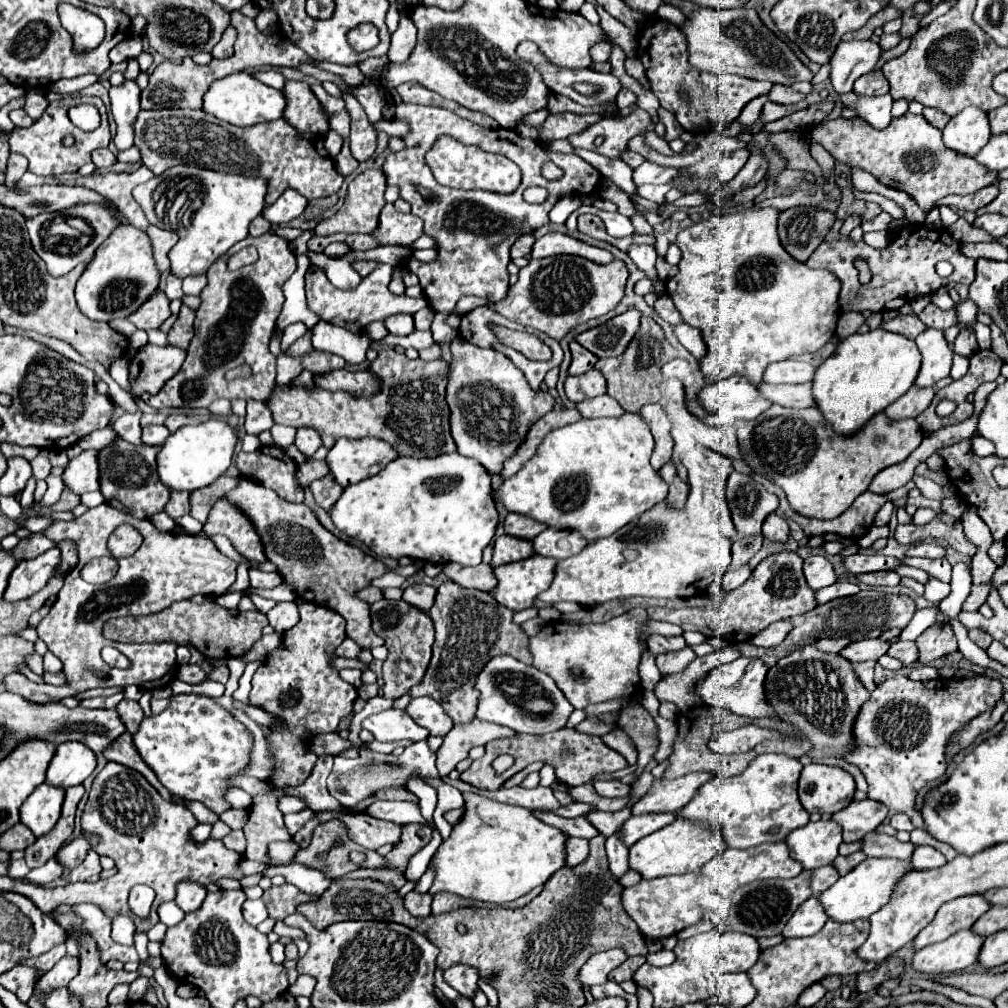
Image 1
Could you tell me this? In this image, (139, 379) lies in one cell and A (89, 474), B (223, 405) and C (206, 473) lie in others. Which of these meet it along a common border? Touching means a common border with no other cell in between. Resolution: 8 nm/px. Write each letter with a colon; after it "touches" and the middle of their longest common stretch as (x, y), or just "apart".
A: apart
B: apart
C: apart

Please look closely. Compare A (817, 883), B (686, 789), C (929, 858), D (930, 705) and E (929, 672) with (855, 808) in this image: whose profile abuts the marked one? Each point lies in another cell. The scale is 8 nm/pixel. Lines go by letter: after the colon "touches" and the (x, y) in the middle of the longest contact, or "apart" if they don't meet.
A: apart
B: apart
C: apart
D: touches (880, 802)
E: apart

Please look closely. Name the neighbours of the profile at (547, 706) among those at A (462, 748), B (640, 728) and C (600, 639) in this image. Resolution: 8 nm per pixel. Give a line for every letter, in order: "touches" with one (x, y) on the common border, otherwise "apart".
A: touches (496, 724)
B: apart
C: touches (556, 684)

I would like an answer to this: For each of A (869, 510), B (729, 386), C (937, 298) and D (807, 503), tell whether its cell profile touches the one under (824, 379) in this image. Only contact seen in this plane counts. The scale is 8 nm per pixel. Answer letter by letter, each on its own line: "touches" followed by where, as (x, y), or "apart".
A: apart
B: apart
C: apart
D: touches (837, 432)

